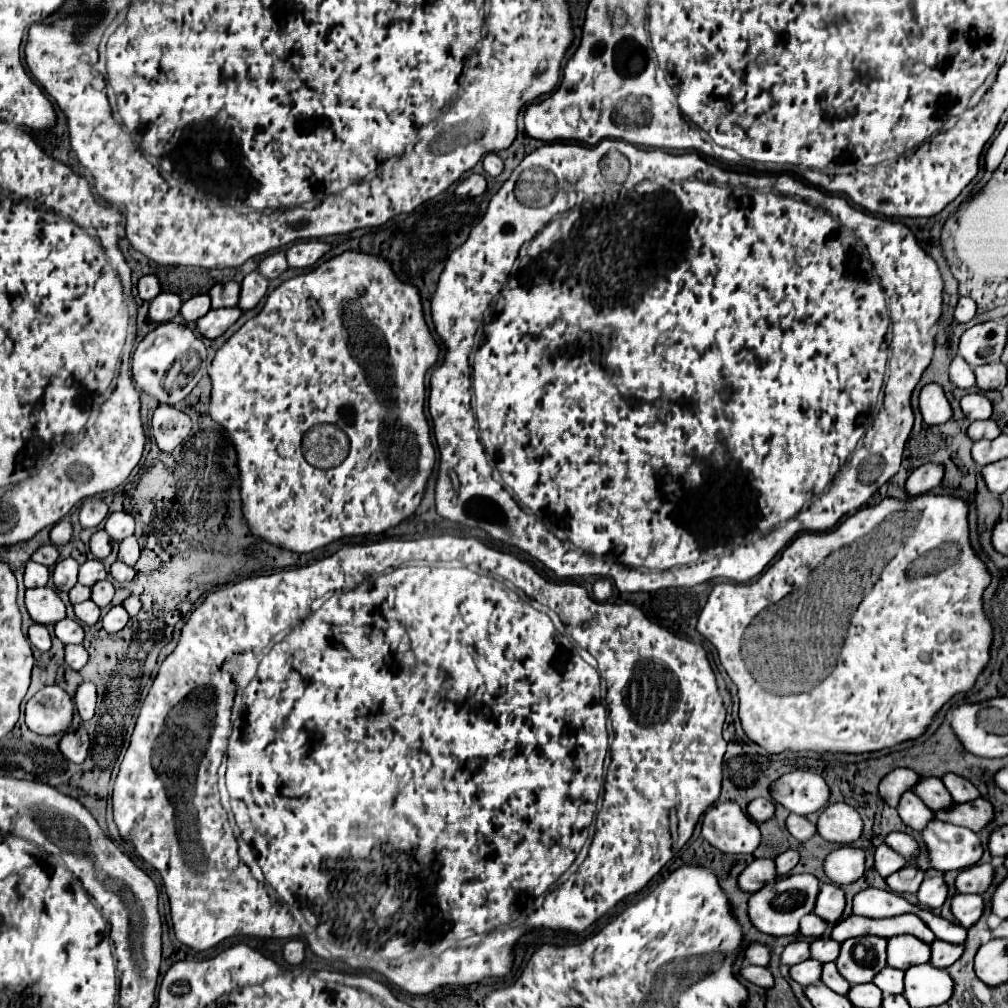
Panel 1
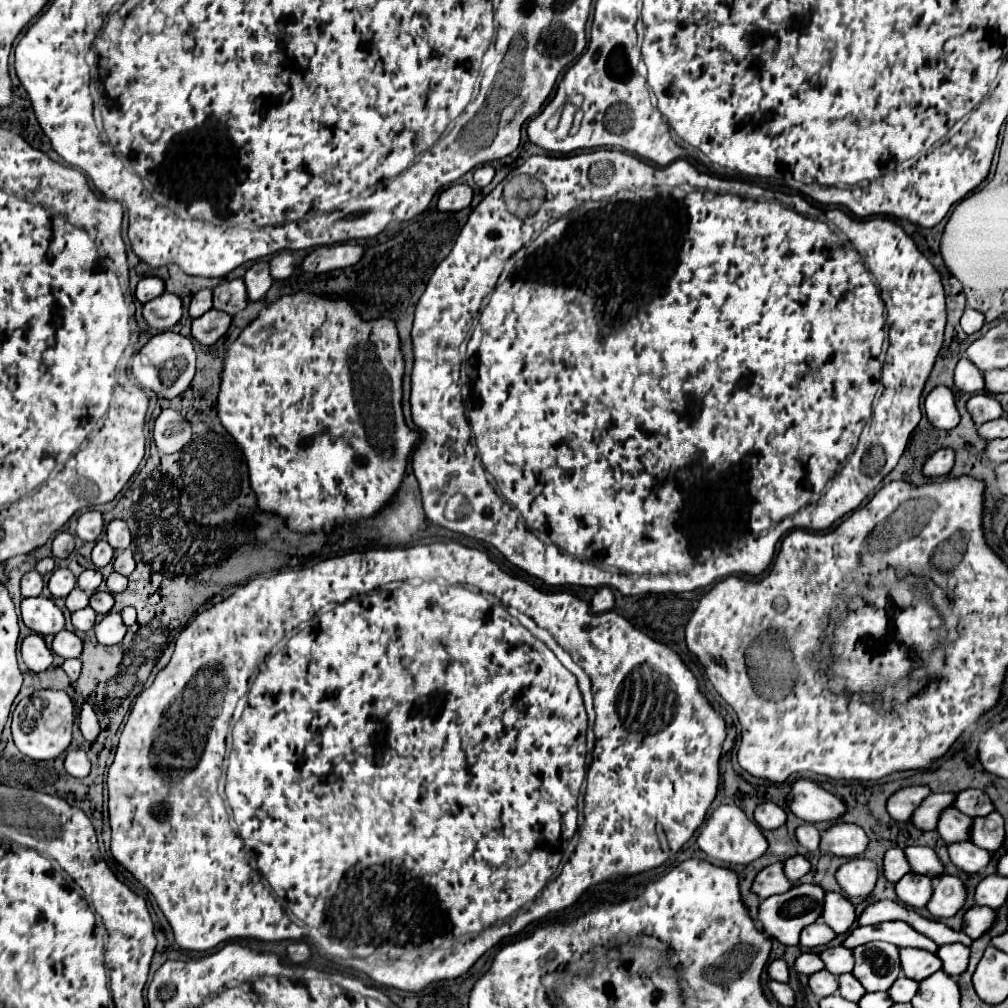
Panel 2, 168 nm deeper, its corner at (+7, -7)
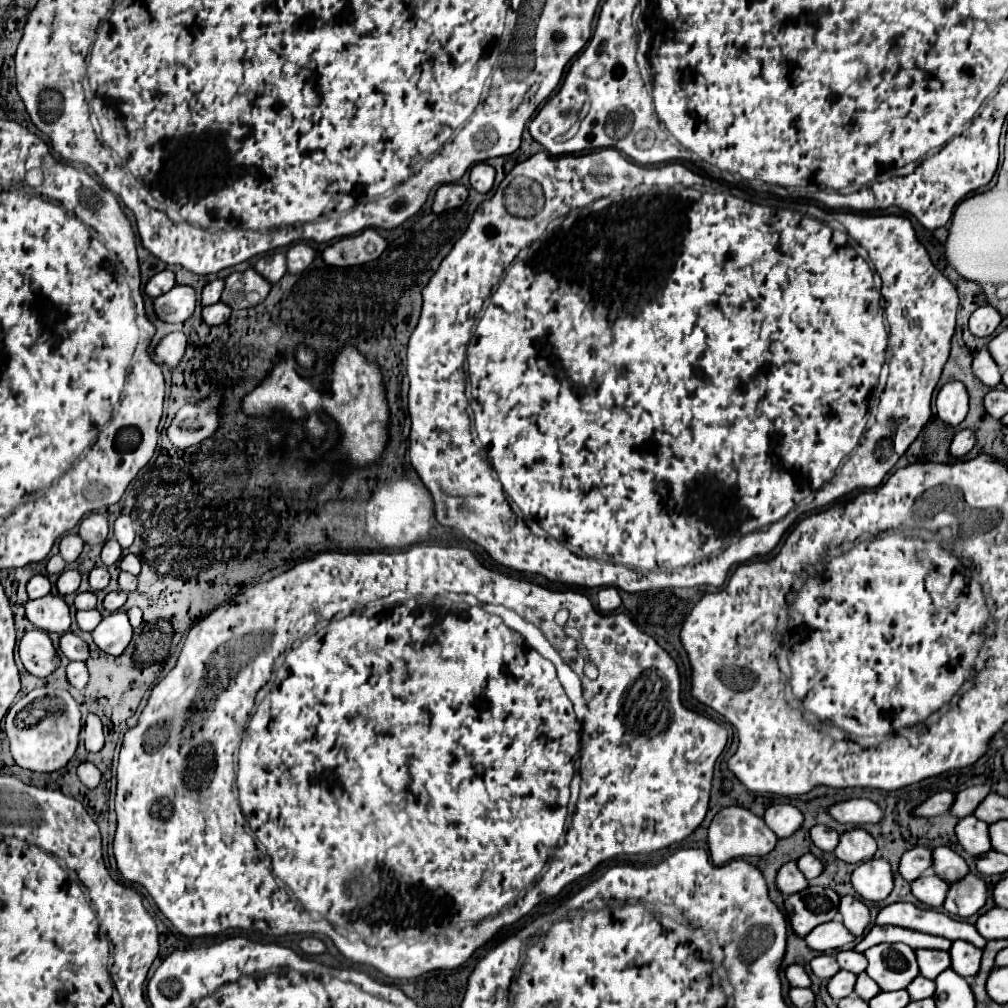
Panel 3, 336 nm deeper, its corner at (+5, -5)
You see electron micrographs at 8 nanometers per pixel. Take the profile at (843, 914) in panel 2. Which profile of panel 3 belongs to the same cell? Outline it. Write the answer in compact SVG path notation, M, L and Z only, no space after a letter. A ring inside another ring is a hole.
M844 896L840 902L840 916L842 916L842 924L854 934L854 936L862 936L862 932L866 930L868 922L870 922L870 910L868 906L854 898L854 896Z

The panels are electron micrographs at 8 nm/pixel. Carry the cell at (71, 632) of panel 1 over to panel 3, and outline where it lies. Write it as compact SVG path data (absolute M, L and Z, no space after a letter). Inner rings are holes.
M66 632L60 638L60 650L68 660L88 660L88 656L90 656L88 642L70 632Z

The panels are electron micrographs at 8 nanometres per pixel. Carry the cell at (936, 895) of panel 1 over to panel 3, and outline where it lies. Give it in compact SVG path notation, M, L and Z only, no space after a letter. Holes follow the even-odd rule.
M968 874L960 882L952 884L944 902L944 910L952 916L968 918L976 914L988 900L988 884L984 878Z

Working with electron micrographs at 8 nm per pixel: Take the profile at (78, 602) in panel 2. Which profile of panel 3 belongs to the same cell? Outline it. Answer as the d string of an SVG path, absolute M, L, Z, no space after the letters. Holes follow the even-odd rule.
M82 592L76 596L74 606L76 606L76 610L92 610L92 608L96 608L96 602L98 600L96 600L94 592Z

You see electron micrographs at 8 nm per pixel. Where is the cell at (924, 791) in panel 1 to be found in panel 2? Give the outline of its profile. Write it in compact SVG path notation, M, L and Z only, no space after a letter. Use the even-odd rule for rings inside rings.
M948 806L948 810L940 814L936 832L944 842L960 842L960 840L968 840L970 828L972 828L972 818L962 814L954 806Z

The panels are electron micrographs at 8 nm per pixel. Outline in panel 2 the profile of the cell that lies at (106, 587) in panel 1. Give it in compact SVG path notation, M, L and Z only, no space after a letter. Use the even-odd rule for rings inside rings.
M94 592L90 596L90 608L96 612L96 614L108 614L110 608L114 606L114 598L110 592Z

